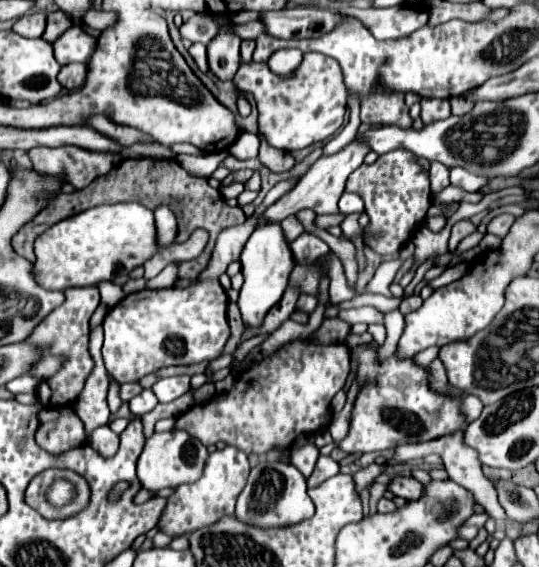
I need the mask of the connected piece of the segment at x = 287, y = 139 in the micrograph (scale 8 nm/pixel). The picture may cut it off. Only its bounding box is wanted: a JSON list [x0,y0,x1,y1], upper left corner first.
[232,53,348,149]

